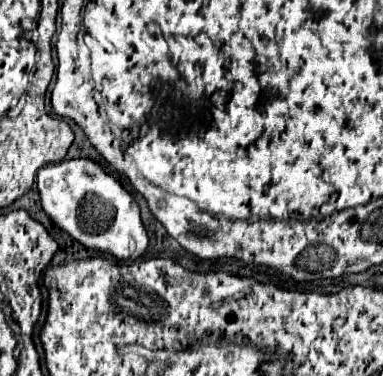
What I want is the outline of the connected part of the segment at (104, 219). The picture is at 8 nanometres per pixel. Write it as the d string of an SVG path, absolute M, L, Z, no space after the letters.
M73 158L47 164L37 174L37 190L51 220L85 248L105 252L115 260L137 260L145 252L149 236L141 222L139 206L133 206L131 194L97 162Z

